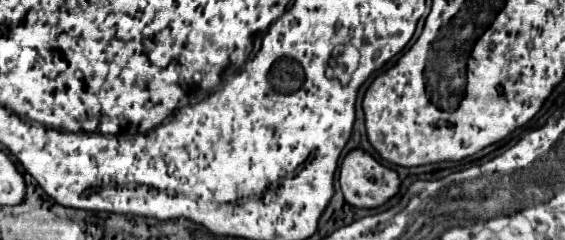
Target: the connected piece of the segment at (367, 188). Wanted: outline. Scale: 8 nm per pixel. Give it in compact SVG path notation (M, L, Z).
M362 148L350 150L340 166L340 188L348 204L378 208L398 192L400 178Z

